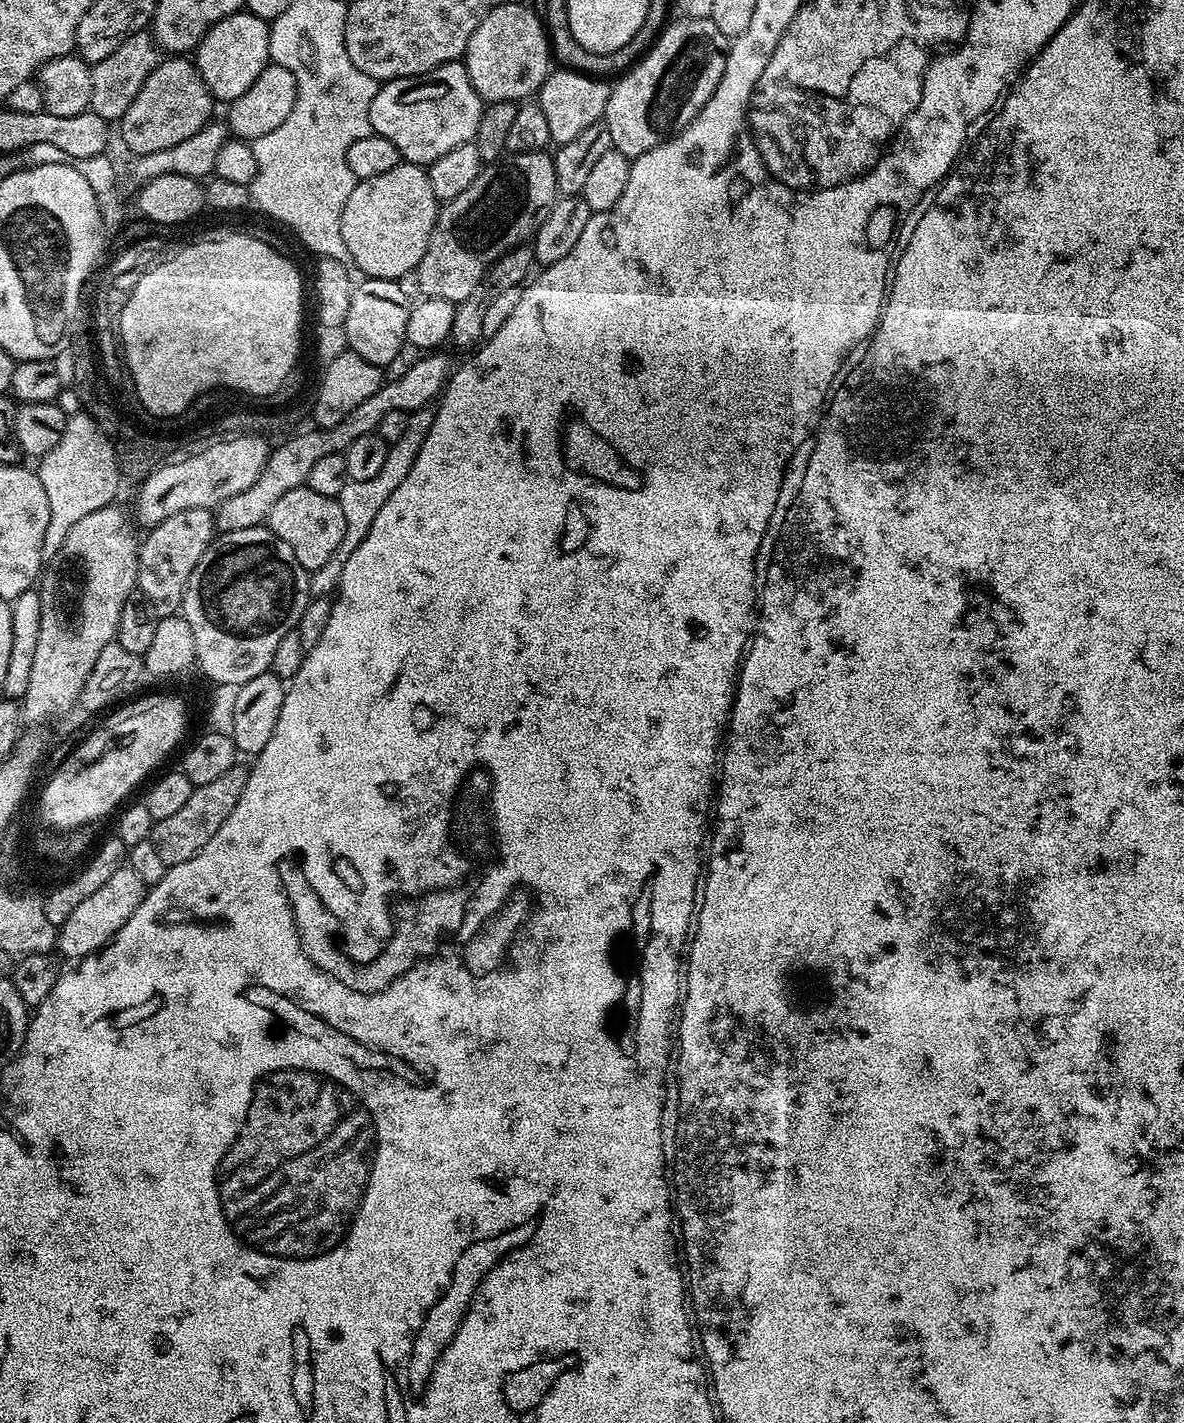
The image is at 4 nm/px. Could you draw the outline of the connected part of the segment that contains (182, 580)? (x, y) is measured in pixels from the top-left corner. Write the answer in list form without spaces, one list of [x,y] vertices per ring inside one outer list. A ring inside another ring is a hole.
[[[191,508],[170,514],[170,518],[151,525],[147,532],[148,537],[140,540],[136,586],[139,595],[150,602],[157,617],[175,616],[184,607],[186,586],[190,582],[190,574],[194,574],[194,566],[198,566],[198,558],[206,554],[217,535],[216,517],[213,509]]]

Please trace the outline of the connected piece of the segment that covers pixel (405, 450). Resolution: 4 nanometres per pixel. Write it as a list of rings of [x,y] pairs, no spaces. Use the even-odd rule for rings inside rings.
[[[428,410],[411,413],[406,422],[406,434],[402,434],[402,438],[398,438],[398,442],[388,445],[386,463],[382,465],[382,470],[378,475],[366,482],[349,480],[346,486],[342,486],[338,499],[342,506],[342,514],[346,517],[346,534],[342,538],[342,546],[338,546],[338,550],[330,557],[330,562],[326,562],[326,566],[314,570],[309,575],[308,590],[313,597],[331,597],[339,589],[342,570],[346,570],[346,562],[349,560],[350,554],[354,554],[354,550],[358,550],[362,538],[366,538],[366,534],[370,534],[370,526],[374,526],[374,518],[378,515],[378,510],[382,510],[386,498],[390,498],[390,494],[394,494],[394,490],[398,490],[398,485],[404,481],[406,474],[410,474],[410,470],[414,466],[414,458],[418,458],[418,450],[422,450],[422,442],[426,442],[426,434],[430,434],[432,418],[433,413]]]

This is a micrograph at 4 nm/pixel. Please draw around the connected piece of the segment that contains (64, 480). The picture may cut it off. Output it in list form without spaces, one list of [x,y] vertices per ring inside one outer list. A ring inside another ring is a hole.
[[[73,411],[69,415],[58,446],[38,460],[38,475],[46,490],[46,499],[50,501],[50,526],[46,526],[44,539],[44,554],[48,558],[58,554],[66,534],[70,534],[70,526],[86,518],[86,514],[94,514],[94,510],[102,510],[113,503],[117,499],[116,491],[122,485],[116,450],[107,431],[97,424],[95,416],[84,412]]]

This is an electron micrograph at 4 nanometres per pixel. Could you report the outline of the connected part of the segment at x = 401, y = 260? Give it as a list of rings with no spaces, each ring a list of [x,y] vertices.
[[[401,163],[394,170],[386,170],[386,174],[378,174],[378,178],[366,178],[354,186],[350,198],[346,198],[346,206],[340,212],[340,229],[342,242],[346,242],[349,261],[355,271],[374,280],[399,280],[404,276],[411,277],[422,262],[422,254],[426,254],[430,234],[436,225],[438,201],[434,190],[430,190],[430,178],[427,171],[418,164]]]

